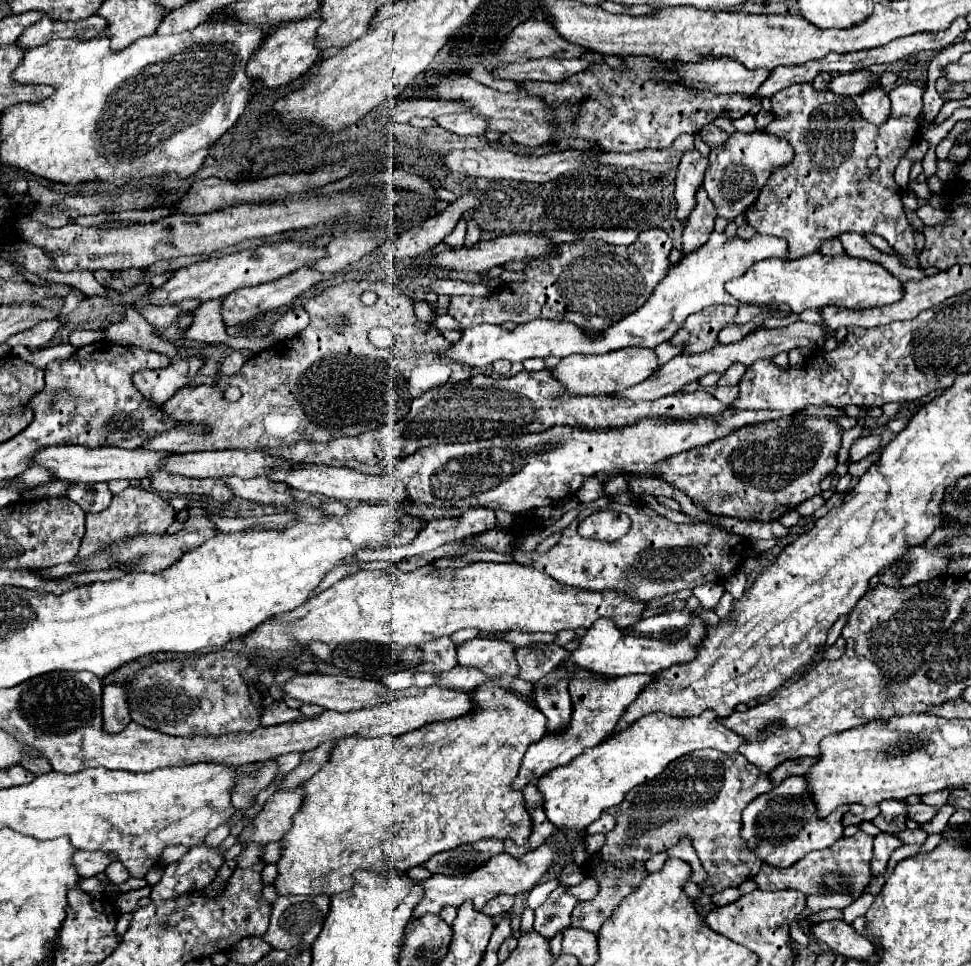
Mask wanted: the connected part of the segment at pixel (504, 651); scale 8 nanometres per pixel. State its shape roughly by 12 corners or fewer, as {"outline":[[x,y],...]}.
{"outline":[[473,638],[457,646],[461,666],[517,676],[515,648]]}

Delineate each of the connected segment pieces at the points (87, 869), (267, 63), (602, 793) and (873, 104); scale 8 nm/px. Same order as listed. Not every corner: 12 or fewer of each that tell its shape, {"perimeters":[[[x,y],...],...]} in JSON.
{"perimeters":[[[77,852],[81,878],[97,876],[115,860],[109,852]],[[321,16],[275,28],[249,76],[279,88],[321,60]],[[713,710],[653,712],[539,778],[545,814],[583,832],[631,788],[741,736]],[[879,84],[851,96],[865,120],[887,120],[891,104]]]}

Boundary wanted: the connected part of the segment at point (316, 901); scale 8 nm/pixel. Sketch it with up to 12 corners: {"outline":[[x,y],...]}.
{"outline":[[277,896],[263,940],[311,946],[329,896]]}

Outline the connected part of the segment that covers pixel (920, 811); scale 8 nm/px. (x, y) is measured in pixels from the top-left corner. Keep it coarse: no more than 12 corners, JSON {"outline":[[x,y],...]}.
{"outline":[[919,802],[909,806],[909,818],[919,824],[933,820],[937,808]]}

